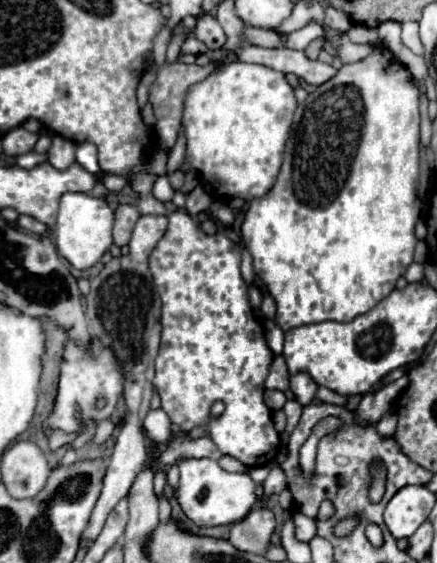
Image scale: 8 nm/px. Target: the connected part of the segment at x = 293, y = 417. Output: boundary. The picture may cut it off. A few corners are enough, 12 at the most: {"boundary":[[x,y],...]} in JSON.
{"boundary":[[295,400],[283,406],[287,416],[285,438],[297,426],[303,406]]}

